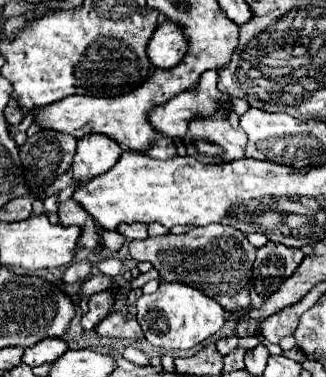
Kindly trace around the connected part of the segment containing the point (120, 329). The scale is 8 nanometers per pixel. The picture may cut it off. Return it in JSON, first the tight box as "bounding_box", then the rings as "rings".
{"bounding_box":[96,309,142,339],"rings":[[[112,309],[96,327],[100,337],[124,337],[124,339],[142,339],[142,329],[138,327],[136,317],[130,317],[128,311]]]}

